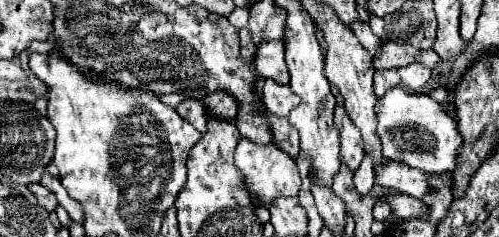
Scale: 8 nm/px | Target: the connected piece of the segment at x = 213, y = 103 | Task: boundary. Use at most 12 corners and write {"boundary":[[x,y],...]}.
{"boundary":[[225,90],[209,92],[205,106],[211,116],[233,120],[237,100]]}

